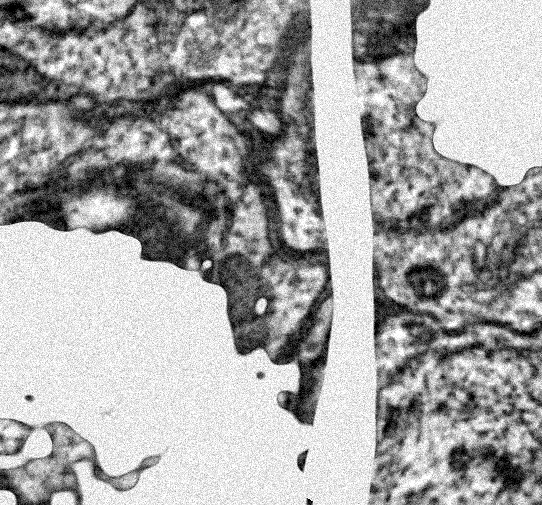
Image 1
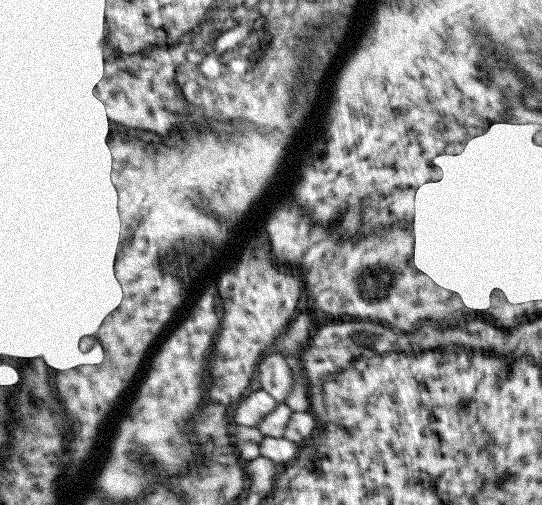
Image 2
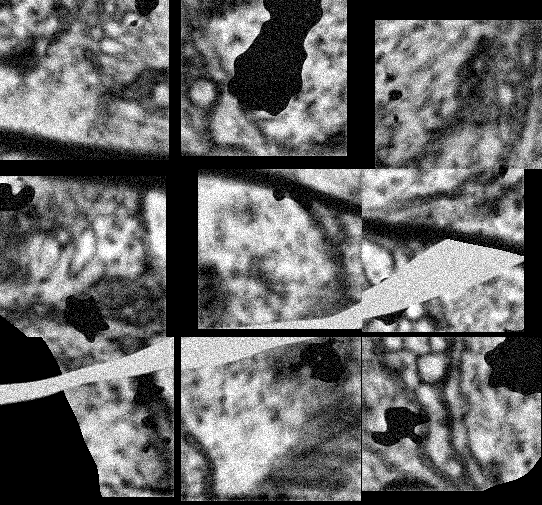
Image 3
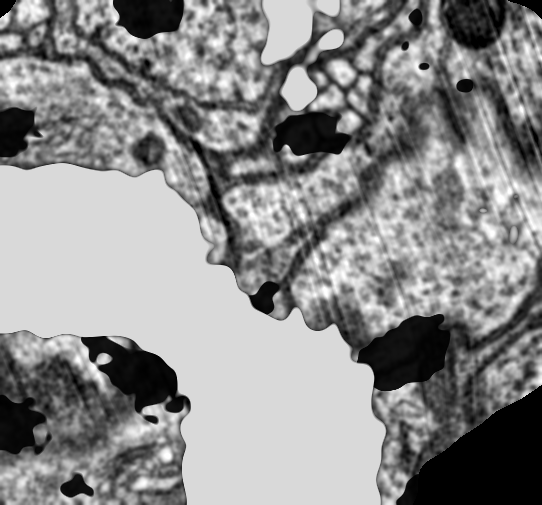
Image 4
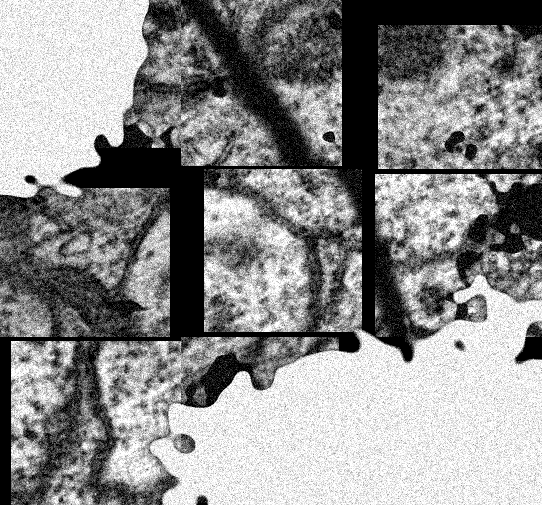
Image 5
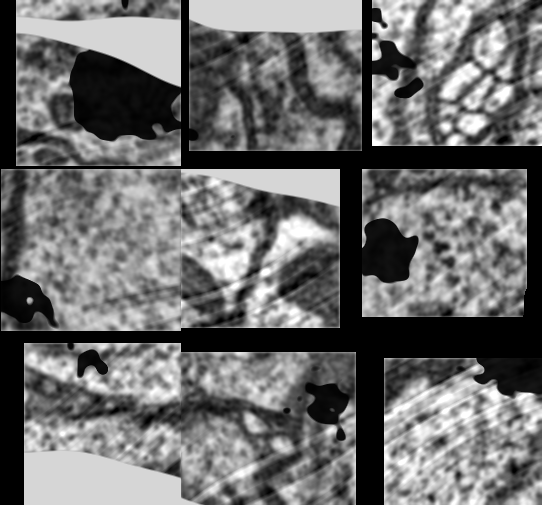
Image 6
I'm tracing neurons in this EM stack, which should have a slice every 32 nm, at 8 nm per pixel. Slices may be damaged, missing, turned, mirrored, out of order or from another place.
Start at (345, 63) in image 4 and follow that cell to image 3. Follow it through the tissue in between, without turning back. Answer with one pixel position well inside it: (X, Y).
(431, 369)

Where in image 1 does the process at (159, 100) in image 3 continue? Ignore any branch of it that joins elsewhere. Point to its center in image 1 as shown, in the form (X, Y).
(229, 102)

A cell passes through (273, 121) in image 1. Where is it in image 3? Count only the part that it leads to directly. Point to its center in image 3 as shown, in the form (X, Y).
(202, 95)

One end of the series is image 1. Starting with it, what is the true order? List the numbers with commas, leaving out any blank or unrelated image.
1, 6, 2, 4, 5, 3

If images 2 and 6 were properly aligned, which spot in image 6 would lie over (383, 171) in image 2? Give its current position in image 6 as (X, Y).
(421, 504)

